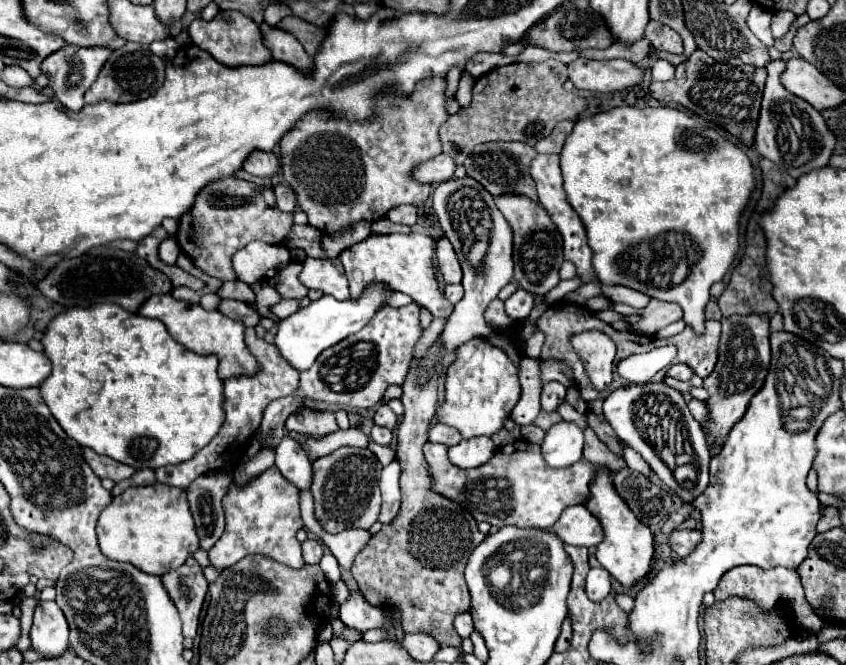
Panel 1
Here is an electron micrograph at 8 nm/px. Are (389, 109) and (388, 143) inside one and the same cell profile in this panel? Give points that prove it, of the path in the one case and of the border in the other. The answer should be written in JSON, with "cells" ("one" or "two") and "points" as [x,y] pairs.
{"cells":"one","points":[[393,126]]}

